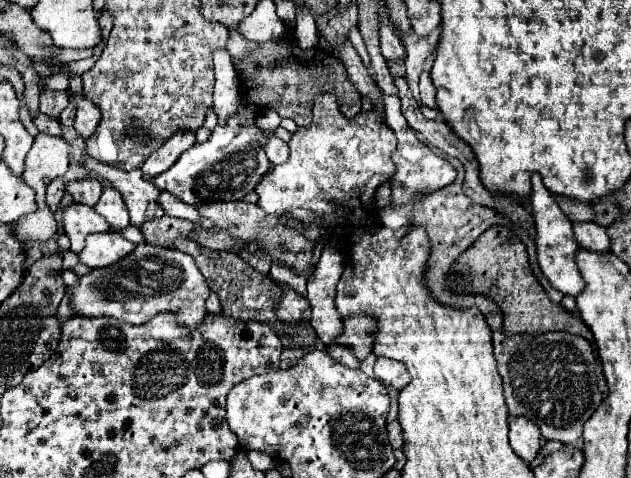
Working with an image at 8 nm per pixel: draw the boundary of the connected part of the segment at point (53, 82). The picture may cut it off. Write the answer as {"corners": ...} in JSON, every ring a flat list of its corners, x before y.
{"corners":[[52,75,52,77,48,77,48,79,42,79,42,85,44,85,44,89,56,89,56,91,60,91,60,89,68,89,68,77,66,75]]}

